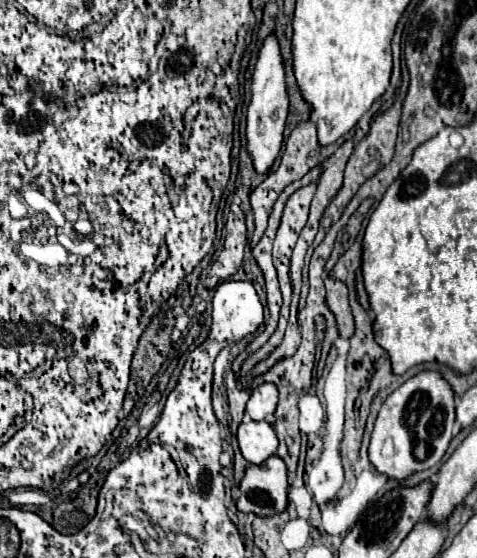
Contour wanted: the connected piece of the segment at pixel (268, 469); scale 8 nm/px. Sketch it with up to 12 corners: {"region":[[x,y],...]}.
{"region":[[248,464],[236,508],[272,516],[286,508],[286,464]]}

